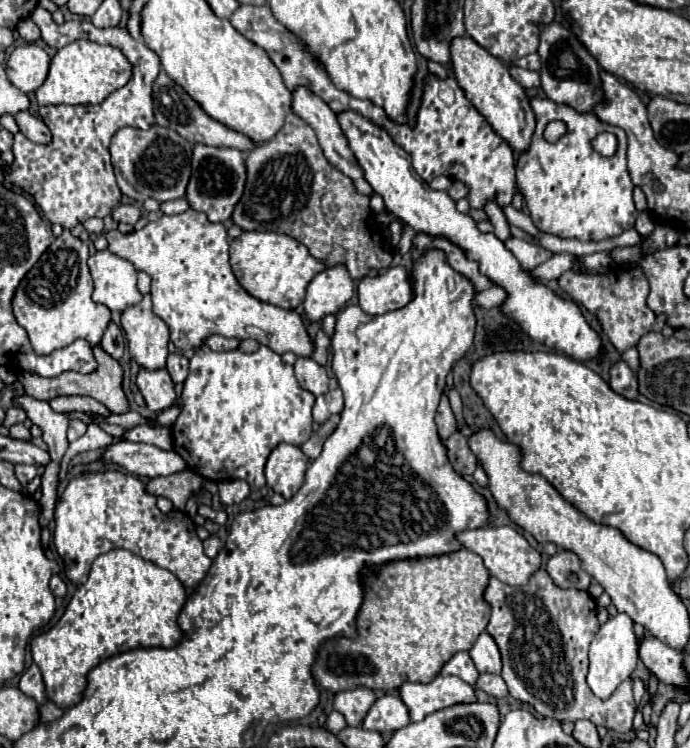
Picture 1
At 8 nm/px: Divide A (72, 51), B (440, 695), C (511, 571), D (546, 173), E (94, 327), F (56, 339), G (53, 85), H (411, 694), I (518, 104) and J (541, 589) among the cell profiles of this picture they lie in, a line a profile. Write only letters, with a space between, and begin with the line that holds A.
A G
B H
C
D
E F
I
J

